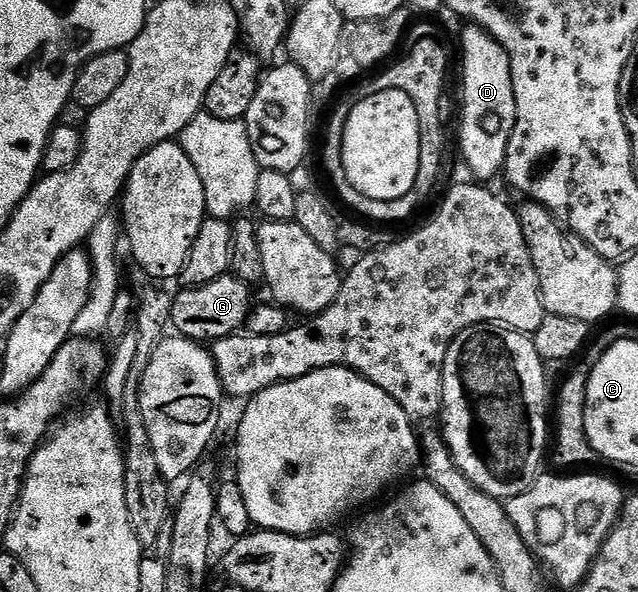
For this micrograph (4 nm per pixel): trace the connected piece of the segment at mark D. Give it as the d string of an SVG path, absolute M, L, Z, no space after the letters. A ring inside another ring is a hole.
M470 28L463 33L463 122L459 125L459 145L475 176L472 178L487 183L490 177L498 173L500 176L507 164L507 144L515 126L515 96L509 55L486 29Z

